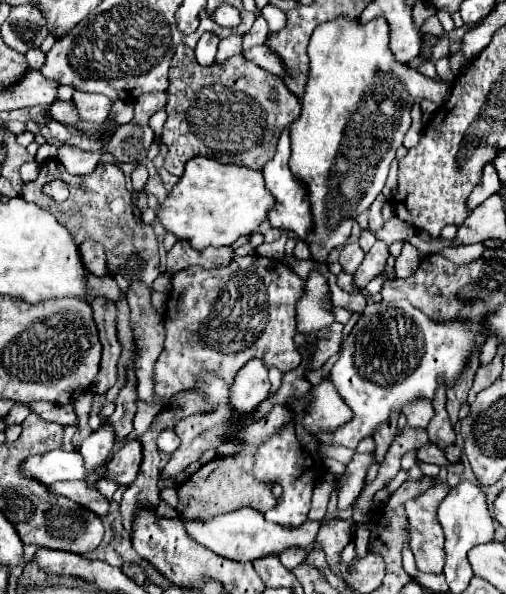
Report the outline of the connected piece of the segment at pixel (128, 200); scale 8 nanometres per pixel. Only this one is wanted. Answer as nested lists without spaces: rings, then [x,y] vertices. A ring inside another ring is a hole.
[[[50,158],[50,160],[46,160],[46,162],[40,164],[40,174],[38,174],[38,178],[36,178],[34,182],[22,186],[22,198],[28,200],[28,202],[36,202],[40,208],[48,210],[62,226],[66,226],[66,228],[72,232],[72,236],[76,238],[74,242],[80,242],[80,238],[84,238],[84,240],[86,240],[86,238],[98,240],[98,242],[104,246],[104,252],[106,252],[106,270],[108,270],[108,274],[112,274],[112,276],[116,276],[116,274],[126,276],[126,264],[128,264],[130,258],[140,258],[140,260],[144,260],[146,266],[144,266],[144,270],[140,272],[140,278],[151,288],[152,283],[156,280],[156,276],[160,274],[158,240],[156,240],[156,234],[154,234],[152,226],[146,226],[146,224],[142,224],[142,222],[136,222],[134,210],[132,210],[132,194],[126,190],[124,172],[122,172],[118,166],[114,166],[114,164],[98,164],[96,168],[98,168],[98,190],[96,190],[96,180],[82,180],[82,178],[70,176],[70,174],[66,172],[66,168],[58,162],[58,158]],[[54,178],[64,180],[64,182],[68,184],[68,188],[70,188],[70,198],[68,198],[66,202],[62,202],[62,204],[58,204],[58,202],[46,198],[46,196],[40,192],[42,186],[44,186],[48,180],[54,180]]]

